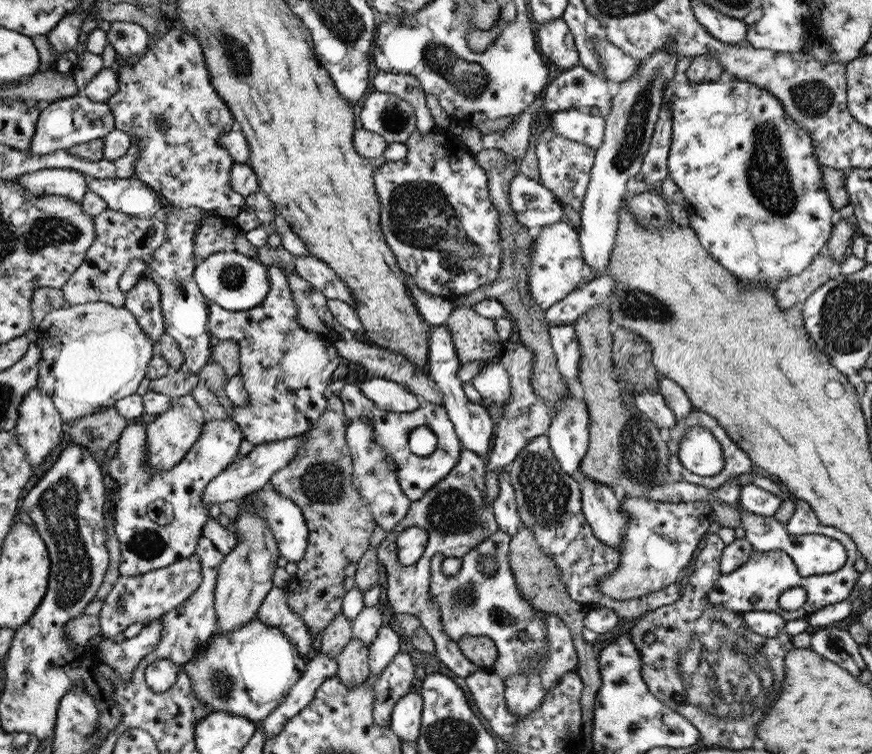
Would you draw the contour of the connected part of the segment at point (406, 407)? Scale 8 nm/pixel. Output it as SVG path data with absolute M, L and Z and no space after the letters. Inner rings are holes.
M367 373L359 386L380 410L412 412L420 408L421 399L411 393L399 378L376 377Z

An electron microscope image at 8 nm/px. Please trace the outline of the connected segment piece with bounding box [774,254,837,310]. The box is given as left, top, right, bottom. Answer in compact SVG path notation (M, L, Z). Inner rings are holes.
M817 254L811 265L802 273L780 282L774 292L777 305L784 310L803 303L829 281L836 270L836 262L830 255Z

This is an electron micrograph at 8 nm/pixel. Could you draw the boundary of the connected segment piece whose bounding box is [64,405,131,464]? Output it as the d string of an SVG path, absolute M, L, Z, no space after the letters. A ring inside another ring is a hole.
M112 405L97 413L77 418L76 422L64 427L64 433L70 436L72 443L90 450L96 462L102 464L109 446L119 441L130 423Z

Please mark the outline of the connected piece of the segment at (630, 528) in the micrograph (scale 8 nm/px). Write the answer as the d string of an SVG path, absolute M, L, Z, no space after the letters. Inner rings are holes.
M624 496L620 504L629 520L623 543L618 550L620 565L612 573L605 574L597 587L610 598L620 600L660 592L674 584L690 564L698 544L702 542L702 536L715 519L713 509L706 500L669 504Z

